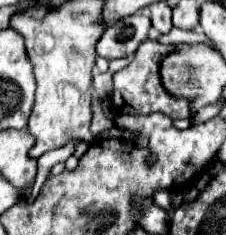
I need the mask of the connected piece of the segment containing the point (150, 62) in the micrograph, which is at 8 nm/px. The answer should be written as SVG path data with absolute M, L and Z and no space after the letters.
M146 39L140 49L136 51L134 59L114 75L114 91L122 95L124 105L132 109L136 115L150 115L150 113L164 113L172 119L186 119L190 117L190 103L186 97L170 95L162 81L160 81L160 65L168 53L176 51L176 45L162 45L156 39Z

